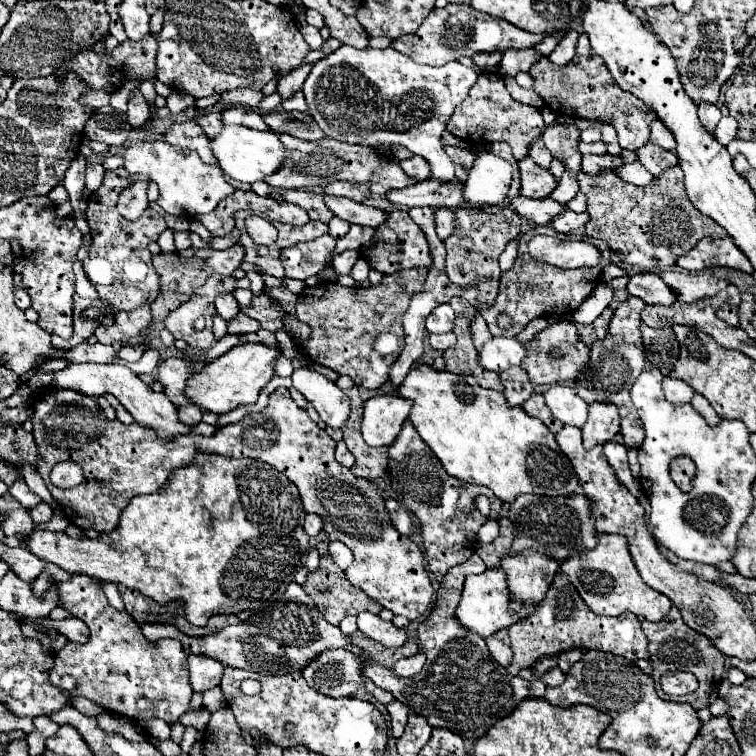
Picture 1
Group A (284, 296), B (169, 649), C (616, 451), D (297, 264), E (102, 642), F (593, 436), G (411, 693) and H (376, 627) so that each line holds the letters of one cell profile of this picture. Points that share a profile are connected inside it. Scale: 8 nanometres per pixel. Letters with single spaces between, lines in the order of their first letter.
A
B E
C
D
F
G
H

